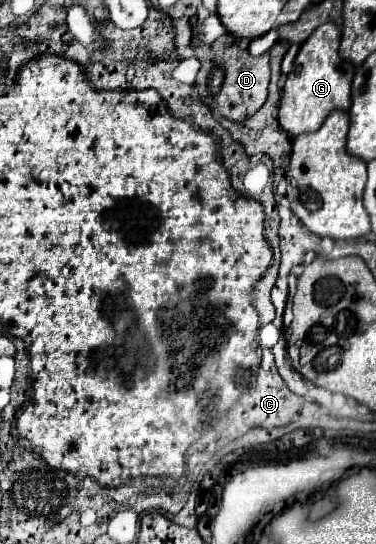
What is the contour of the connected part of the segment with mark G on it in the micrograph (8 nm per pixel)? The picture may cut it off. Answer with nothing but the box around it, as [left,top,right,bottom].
[278,23,354,137]

